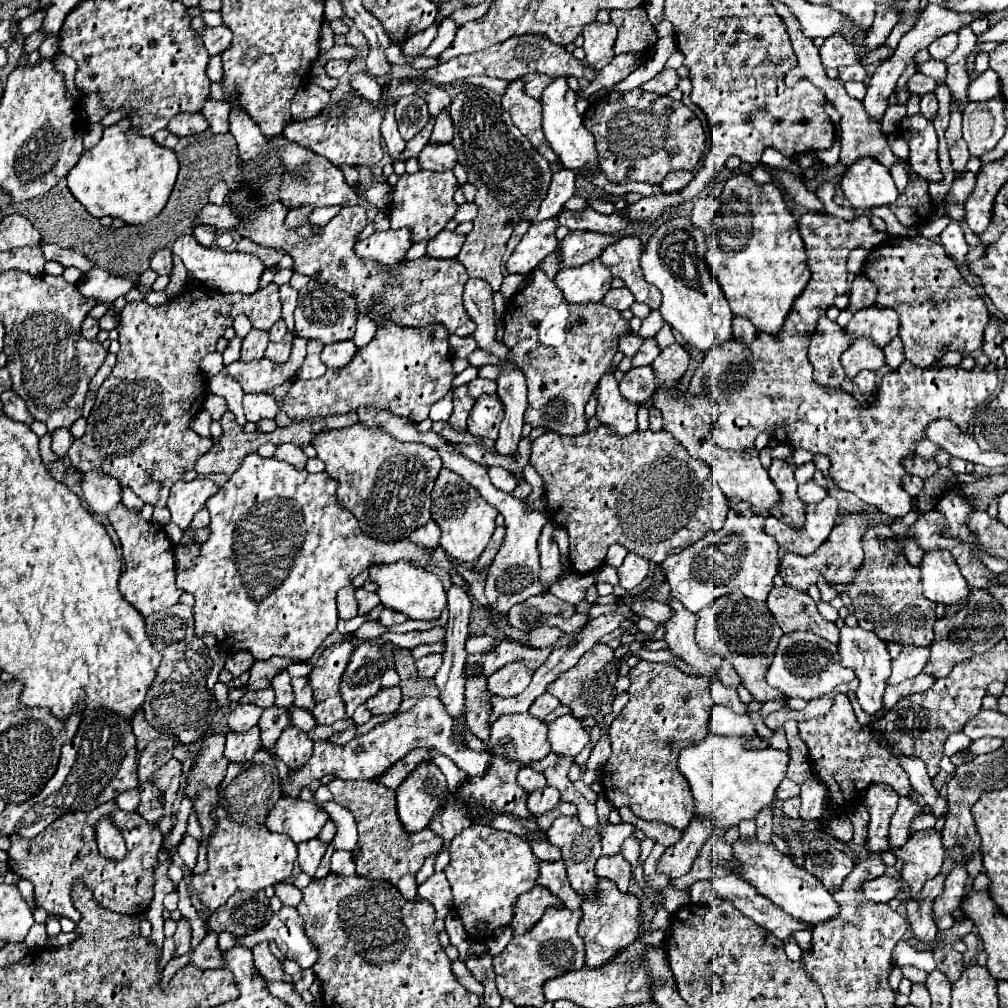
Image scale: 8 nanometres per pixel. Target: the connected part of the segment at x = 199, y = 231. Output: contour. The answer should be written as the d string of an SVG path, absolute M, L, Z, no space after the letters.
M200 225L200 227L194 229L194 237L198 239L200 245L210 247L212 241L216 239L216 229L214 229L214 227L206 227L206 225Z

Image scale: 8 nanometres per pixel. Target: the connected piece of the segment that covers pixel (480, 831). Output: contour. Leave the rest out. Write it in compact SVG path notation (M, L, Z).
M472 823L460 835L456 835L448 851L450 865L444 869L444 873L452 887L454 911L474 941L486 941L496 929L510 925L518 895L536 885L538 857L518 835L498 831L482 823Z

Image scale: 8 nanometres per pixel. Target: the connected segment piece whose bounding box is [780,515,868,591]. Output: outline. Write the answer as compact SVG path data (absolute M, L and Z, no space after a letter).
M852 515L852 517L846 517L840 525L834 527L830 539L816 553L812 553L808 557L802 557L802 555L794 555L794 553L786 551L786 555L784 555L782 563L780 563L780 575L782 575L784 583L794 587L794 589L808 591L808 587L812 583L816 583L820 573L826 577L828 583L852 583L854 571L862 565L862 559L864 559L860 539L864 535L866 525L868 525L866 517Z

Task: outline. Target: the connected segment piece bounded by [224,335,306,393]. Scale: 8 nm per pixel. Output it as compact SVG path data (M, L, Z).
M296 335L290 359L286 363L272 363L268 359L250 363L234 361L230 365L224 365L224 371L242 385L244 393L268 393L276 385L282 385L286 379L292 379L296 369L302 365L304 357L306 357L306 339Z

